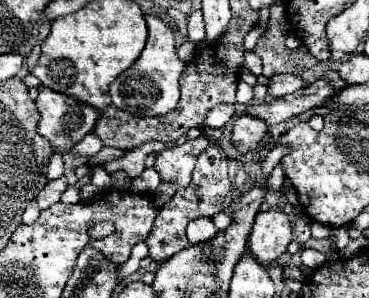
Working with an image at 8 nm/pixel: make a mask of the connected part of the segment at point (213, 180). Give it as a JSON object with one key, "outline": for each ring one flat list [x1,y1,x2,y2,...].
{"outline":[[207,147,193,169,193,177,189,187,179,189,157,213,153,229,149,233,149,237,145,239,147,247,149,247,149,257,157,263,163,263,167,259,171,259,171,255,175,255,177,251,183,251,187,247,187,237,185,237,185,227,189,221,197,219,197,217,213,217,215,213,219,213,228,207,231,203,232,184,229,180,228,159,223,149,219,147]]}

